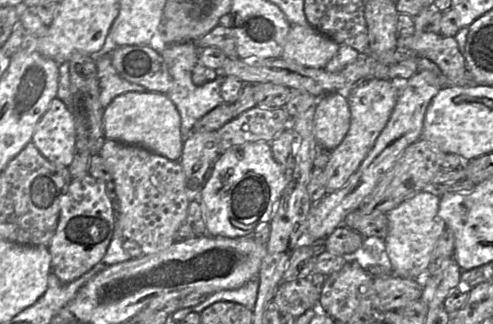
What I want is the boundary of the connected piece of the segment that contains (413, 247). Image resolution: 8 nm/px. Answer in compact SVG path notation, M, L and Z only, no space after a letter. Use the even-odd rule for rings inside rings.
M431 188L406 199L386 214L388 232L384 247L390 259L393 274L414 280L423 280L429 266L435 244L447 228L438 215L440 197Z

